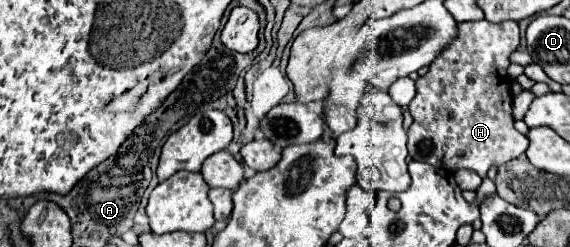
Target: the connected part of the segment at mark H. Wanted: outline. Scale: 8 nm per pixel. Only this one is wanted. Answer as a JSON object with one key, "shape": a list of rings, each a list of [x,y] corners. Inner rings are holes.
{"shape":[[[488,20],[464,22],[458,28],[458,38],[430,64],[428,72],[416,80],[416,96],[408,110],[414,118],[408,130],[408,152],[410,158],[448,168],[450,172],[468,168],[486,178],[492,166],[500,166],[516,156],[524,154],[528,148],[528,138],[514,128],[512,120],[512,78],[506,68],[510,66],[510,54],[520,46],[518,22],[492,24]]]}

